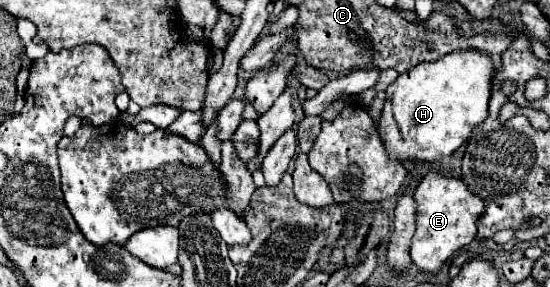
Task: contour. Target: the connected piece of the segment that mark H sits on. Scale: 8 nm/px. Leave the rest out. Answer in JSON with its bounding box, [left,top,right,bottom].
[379,49,495,161]

